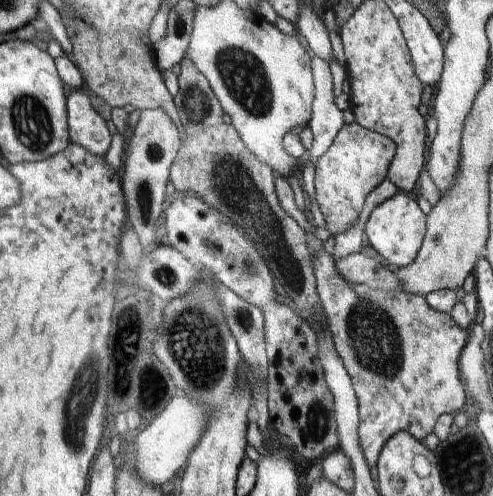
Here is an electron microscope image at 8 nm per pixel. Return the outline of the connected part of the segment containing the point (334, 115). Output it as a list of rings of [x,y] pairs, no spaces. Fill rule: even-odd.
[[[316,56],[311,59],[315,96],[313,115],[307,127],[312,130],[314,142],[307,150],[303,163],[320,158],[332,146],[338,131],[344,126],[344,114],[335,105],[334,82],[328,62]]]

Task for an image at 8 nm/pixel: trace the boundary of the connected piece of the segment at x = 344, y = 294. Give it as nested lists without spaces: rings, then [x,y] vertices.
[[[320,252],[311,258],[316,288],[328,328],[332,333],[334,348],[350,374],[352,388],[358,400],[358,444],[368,462],[368,468],[377,467],[377,460],[385,442],[397,432],[406,431],[416,440],[423,441],[433,432],[442,414],[455,414],[468,410],[467,398],[459,359],[466,346],[468,332],[458,326],[452,316],[436,312],[426,304],[424,297],[400,292],[386,292],[368,288],[364,284],[350,284],[338,274],[336,264],[329,252]]]

